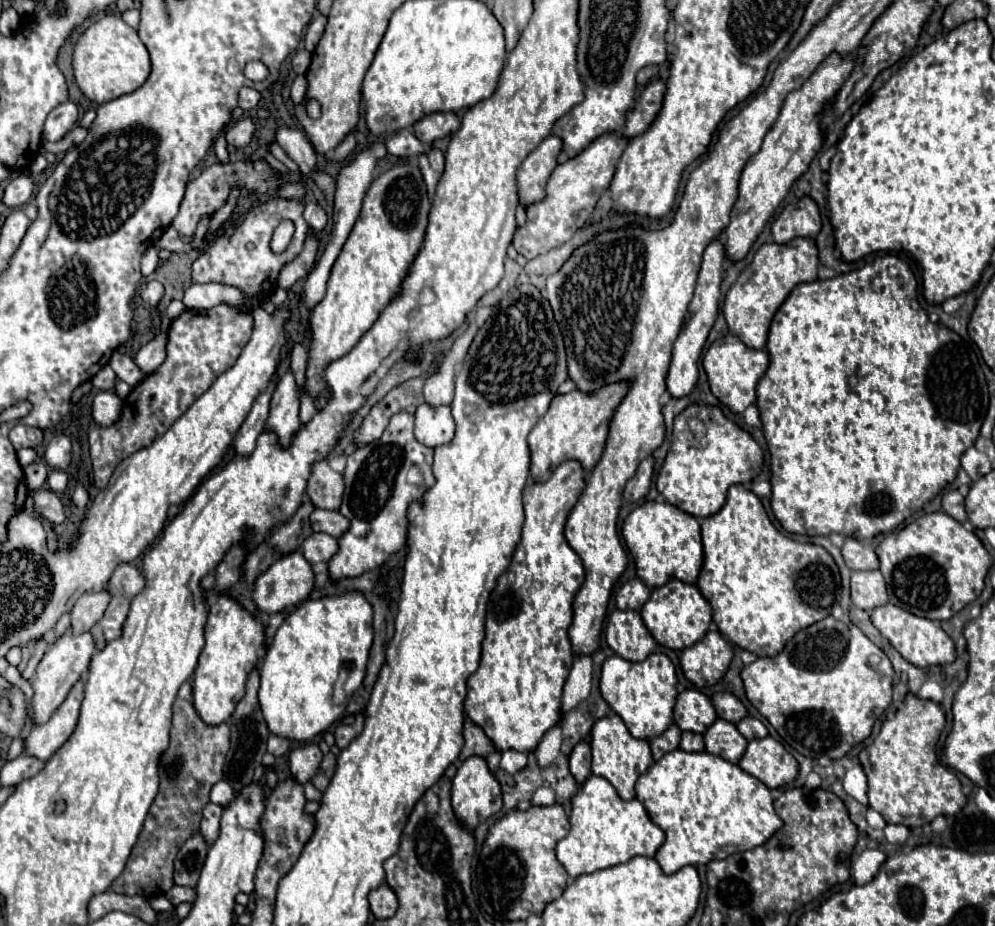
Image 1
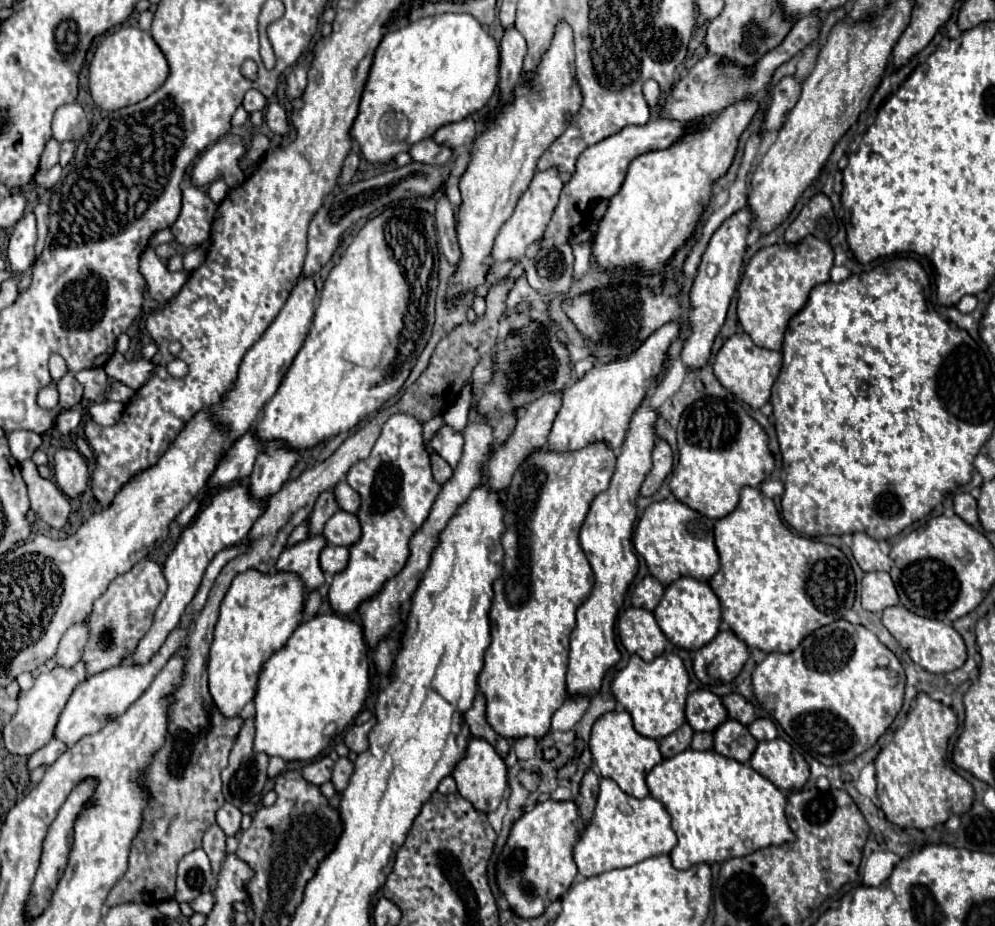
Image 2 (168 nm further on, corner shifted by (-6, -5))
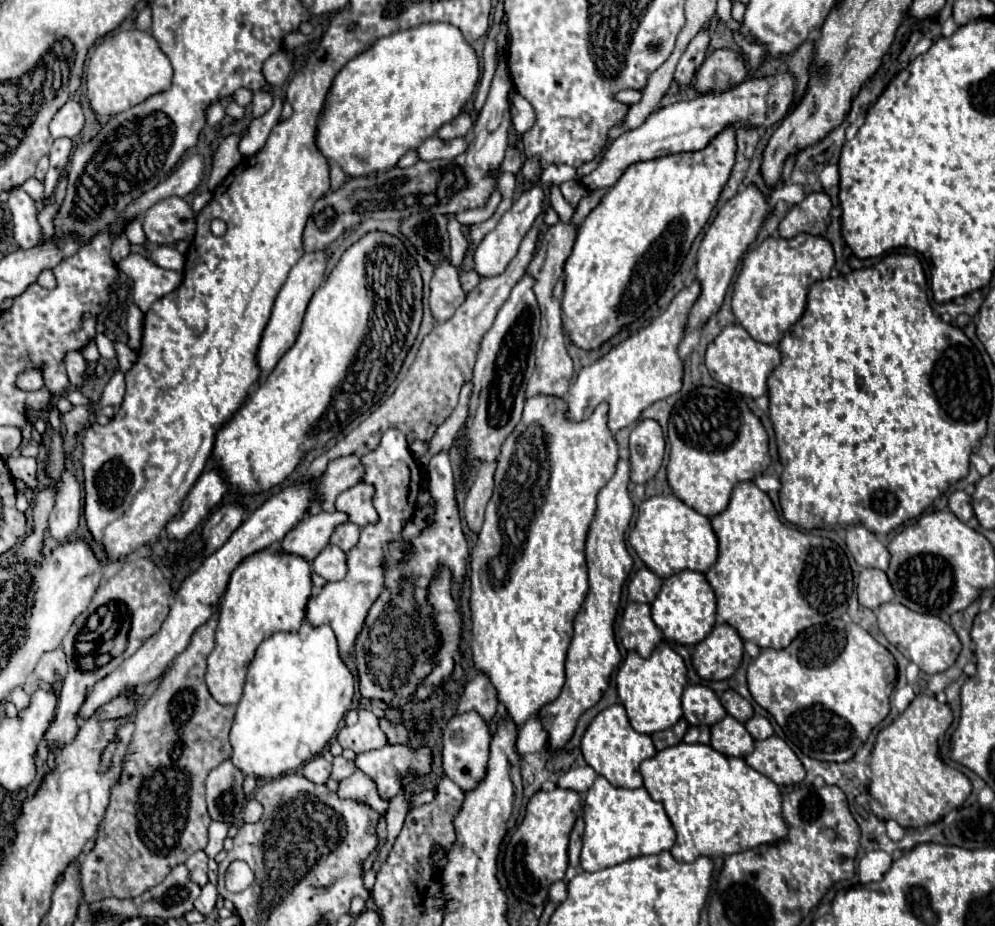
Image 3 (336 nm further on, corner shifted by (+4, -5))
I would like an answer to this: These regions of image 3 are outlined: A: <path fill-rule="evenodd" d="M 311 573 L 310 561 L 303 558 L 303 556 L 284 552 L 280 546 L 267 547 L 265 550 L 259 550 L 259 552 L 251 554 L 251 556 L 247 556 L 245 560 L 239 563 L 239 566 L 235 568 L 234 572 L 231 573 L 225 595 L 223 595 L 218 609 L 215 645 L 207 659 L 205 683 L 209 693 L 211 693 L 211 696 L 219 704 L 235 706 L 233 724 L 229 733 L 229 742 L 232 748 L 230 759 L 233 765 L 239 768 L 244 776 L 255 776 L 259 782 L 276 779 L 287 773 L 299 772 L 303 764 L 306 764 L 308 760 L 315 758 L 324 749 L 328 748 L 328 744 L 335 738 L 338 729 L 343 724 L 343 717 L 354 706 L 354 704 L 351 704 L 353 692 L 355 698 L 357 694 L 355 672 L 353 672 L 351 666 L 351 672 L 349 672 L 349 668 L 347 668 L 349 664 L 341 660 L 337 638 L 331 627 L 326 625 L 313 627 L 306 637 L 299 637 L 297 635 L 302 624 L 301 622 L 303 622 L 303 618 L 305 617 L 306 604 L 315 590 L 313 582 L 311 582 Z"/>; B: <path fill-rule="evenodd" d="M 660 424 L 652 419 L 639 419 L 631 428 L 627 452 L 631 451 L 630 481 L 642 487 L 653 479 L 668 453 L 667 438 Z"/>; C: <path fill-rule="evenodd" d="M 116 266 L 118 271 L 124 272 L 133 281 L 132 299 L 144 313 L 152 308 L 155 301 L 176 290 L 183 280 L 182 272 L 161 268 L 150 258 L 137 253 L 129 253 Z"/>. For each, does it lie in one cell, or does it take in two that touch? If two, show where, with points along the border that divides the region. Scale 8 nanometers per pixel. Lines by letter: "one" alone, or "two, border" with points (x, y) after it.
A: two, border (296, 634), (277, 631), (256, 648), (253, 659), (248, 664), (242, 692), (236, 705)
B: one
C: one

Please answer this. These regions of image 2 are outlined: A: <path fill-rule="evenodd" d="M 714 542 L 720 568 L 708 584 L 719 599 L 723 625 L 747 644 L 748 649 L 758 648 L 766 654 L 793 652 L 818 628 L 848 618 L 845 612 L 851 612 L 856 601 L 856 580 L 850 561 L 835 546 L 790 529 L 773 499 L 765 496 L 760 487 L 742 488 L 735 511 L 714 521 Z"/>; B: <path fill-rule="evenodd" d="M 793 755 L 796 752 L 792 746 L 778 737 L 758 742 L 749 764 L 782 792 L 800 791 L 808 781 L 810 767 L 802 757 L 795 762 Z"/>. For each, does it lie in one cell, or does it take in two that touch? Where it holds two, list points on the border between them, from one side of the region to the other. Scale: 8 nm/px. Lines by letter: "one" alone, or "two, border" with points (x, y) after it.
A: one
B: one

